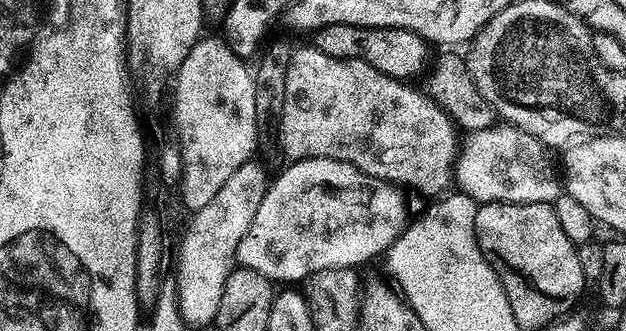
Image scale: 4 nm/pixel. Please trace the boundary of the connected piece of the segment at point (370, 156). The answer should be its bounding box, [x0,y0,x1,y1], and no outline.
[279,45,458,196]

